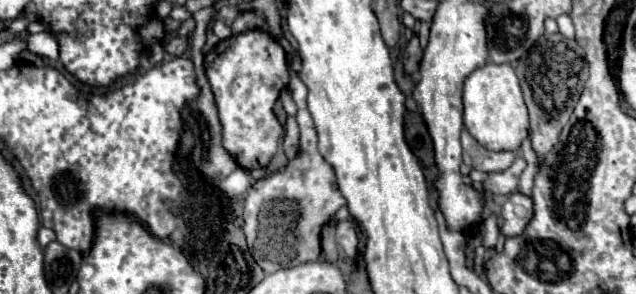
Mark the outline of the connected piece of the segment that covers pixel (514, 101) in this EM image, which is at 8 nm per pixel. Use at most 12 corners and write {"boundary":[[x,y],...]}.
{"boundary":[[514,67],[464,81],[464,125],[492,151],[518,151],[528,111]]}

